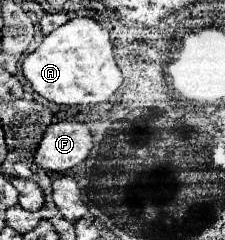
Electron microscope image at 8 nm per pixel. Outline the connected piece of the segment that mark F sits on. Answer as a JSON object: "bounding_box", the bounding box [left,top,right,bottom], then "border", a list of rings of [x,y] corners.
{"bounding_box":[34,121,92,173],"border":[[[58,121],[50,125],[40,141],[34,165],[52,173],[64,173],[80,165],[92,149],[92,135],[80,121]]]}

